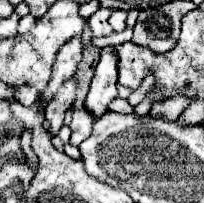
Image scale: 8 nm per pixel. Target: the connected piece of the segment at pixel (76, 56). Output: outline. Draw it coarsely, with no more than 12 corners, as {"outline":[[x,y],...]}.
{"outline":[[82,36],[70,38],[56,56],[44,102],[50,102],[62,80],[74,76],[82,60]]}

